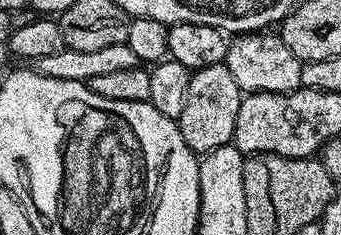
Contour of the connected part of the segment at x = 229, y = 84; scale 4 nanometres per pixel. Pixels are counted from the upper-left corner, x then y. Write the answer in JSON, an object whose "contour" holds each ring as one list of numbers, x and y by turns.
{"contour":[[225,63,196,69,190,75,183,114,176,122,183,134,183,142,187,142,191,151,198,154,213,152,232,141,242,95,241,87,235,82,235,74,231,74]]}

